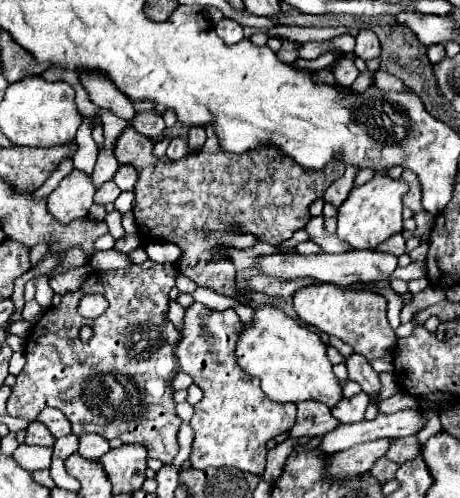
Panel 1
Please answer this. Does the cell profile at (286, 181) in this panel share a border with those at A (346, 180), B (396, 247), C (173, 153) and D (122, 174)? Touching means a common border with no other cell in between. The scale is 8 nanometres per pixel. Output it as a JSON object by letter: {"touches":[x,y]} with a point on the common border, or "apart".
{"A":{"touches":[334,181]},"B":"apart","C":{"touches":[177,159]},"D":{"touches":[136,173]}}

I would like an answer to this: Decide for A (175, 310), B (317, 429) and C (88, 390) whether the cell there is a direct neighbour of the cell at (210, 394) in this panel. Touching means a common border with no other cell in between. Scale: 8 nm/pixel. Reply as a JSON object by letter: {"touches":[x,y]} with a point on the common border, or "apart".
{"A":{"touches":[182,320]},"B":{"touches":[295,418]},"C":{"touches":[174,352]}}

